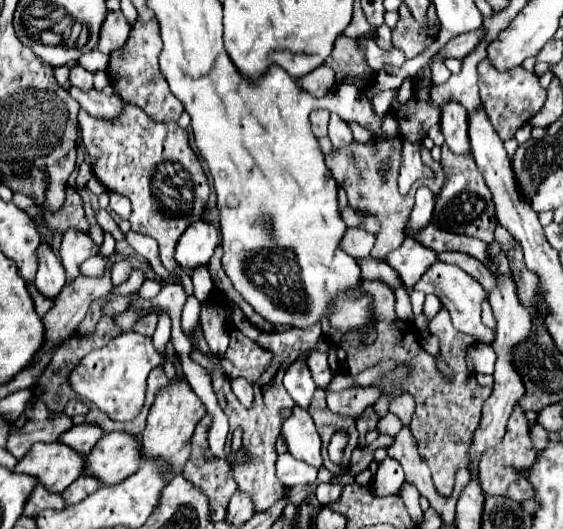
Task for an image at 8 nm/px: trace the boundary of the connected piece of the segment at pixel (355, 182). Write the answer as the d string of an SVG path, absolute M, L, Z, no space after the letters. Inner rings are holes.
M373 139L373 143L367 143L367 145L361 145L361 143L357 143L357 141L355 141L355 143L351 143L349 147L343 147L343 149L335 149L335 151L333 151L333 155L327 155L327 157L325 157L325 161L327 161L327 167L331 169L331 175L335 177L335 181L337 181L337 183L339 183L339 185L341 185L341 187L343 187L343 189L347 191L347 197L349 197L349 205L351 205L351 207L359 207L359 209L369 209L369 211L371 211L373 215L377 215L377 219L381 221L381 231L379 231L379 235L377 235L377 243L375 243L375 247L373 247L373 251L371 251L371 255L373 255L373 257L383 257L383 259L385 259L385 257L387 257L387 253L391 253L393 249L397 249L397 247L399 247L399 245L403 243L403 239L405 239L405 227L407 227L407 221L409 221L409 215L411 215L411 209L413 209L413 201L415 201L415 199L413 199L413 193L415 193L415 189L417 189L417 185L413 185L413 187L411 187L411 191L409 191L407 195L401 195L401 193L399 193L399 187L397 187L397 177L399 177L399 163L401 163L401 139L395 139L395 141L375 141L375 139ZM379 167L383 167L383 169L387 169L387 171L383 173L383 177L379 175Z

